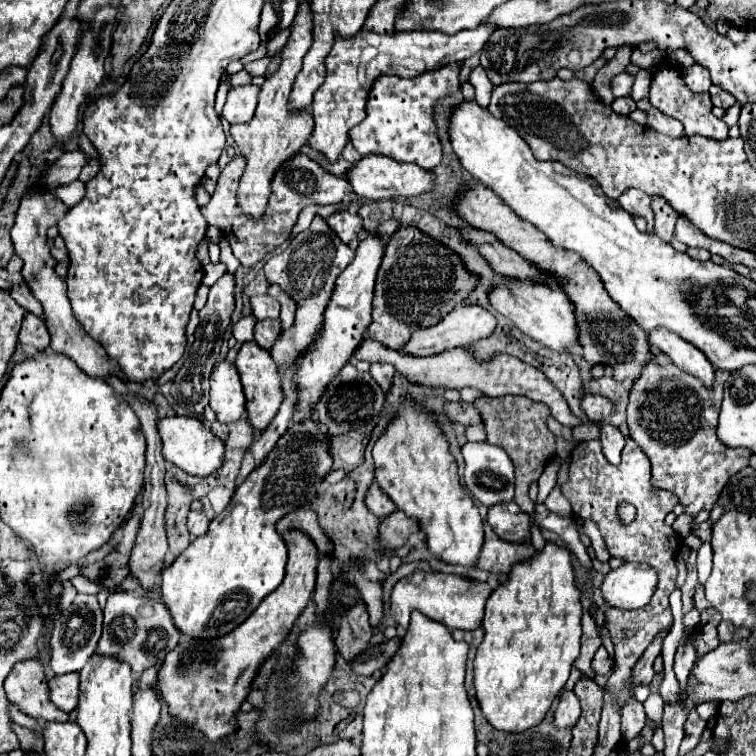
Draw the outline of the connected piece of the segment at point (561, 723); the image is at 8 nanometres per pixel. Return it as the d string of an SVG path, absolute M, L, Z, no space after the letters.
M572 690L564 692L560 702L558 702L558 708L556 708L556 714L554 714L554 720L556 720L556 726L558 728L574 728L574 724L578 722L580 718L580 700L576 698L576 694Z

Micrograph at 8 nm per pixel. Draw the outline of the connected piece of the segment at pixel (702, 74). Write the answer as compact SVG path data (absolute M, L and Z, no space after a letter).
M694 64L694 66L690 66L690 68L682 70L682 72L684 72L686 86L688 86L692 92L708 92L708 88L710 88L712 82L710 82L710 74L708 74L706 68Z

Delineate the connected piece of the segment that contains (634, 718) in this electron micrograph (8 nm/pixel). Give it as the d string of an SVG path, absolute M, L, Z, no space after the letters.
M630 696L630 700L622 708L622 734L624 734L624 740L630 742L632 738L636 738L642 732L644 726L646 726L644 706L636 704L634 696Z

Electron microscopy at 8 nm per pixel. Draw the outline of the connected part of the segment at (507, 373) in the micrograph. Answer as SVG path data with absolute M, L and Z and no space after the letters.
M366 338L364 344L360 344L360 348L354 352L356 360L384 360L388 364L392 364L398 372L406 374L410 378L410 382L414 384L422 384L422 386L432 386L432 388L464 388L464 386L472 386L482 390L486 396L506 396L506 394L518 394L518 396L526 396L534 402L544 402L552 416L564 424L564 426L578 426L580 420L576 420L576 416L572 416L572 412L568 412L568 404L564 404L564 400L560 398L560 392L556 392L556 388L552 388L552 384L548 384L548 380L544 380L544 376L540 376L540 372L536 372L536 368L528 368L528 364L520 364L520 360L508 360L508 356L500 356L500 360L492 360L492 364L476 364L476 360L472 360L472 356L468 356L466 348L454 348L448 352L440 352L434 356L426 356L426 358L418 358L418 356L408 356L404 352L398 350L390 350L384 344Z

